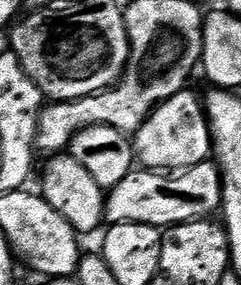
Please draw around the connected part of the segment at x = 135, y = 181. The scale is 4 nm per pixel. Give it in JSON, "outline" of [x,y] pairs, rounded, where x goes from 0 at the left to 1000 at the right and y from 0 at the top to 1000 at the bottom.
{"outline":[[[892,568],[826,572],[755,600],[668,607],[556,593],[432,688],[432,782],[585,782],[693,804],[809,768],[880,768],[917,737],[921,621]]]}

